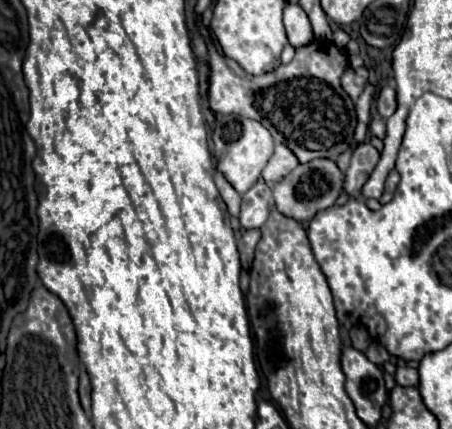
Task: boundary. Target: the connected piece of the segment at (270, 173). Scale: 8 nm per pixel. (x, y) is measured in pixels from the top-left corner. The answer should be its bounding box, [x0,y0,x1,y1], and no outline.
[263,144,299,182]

